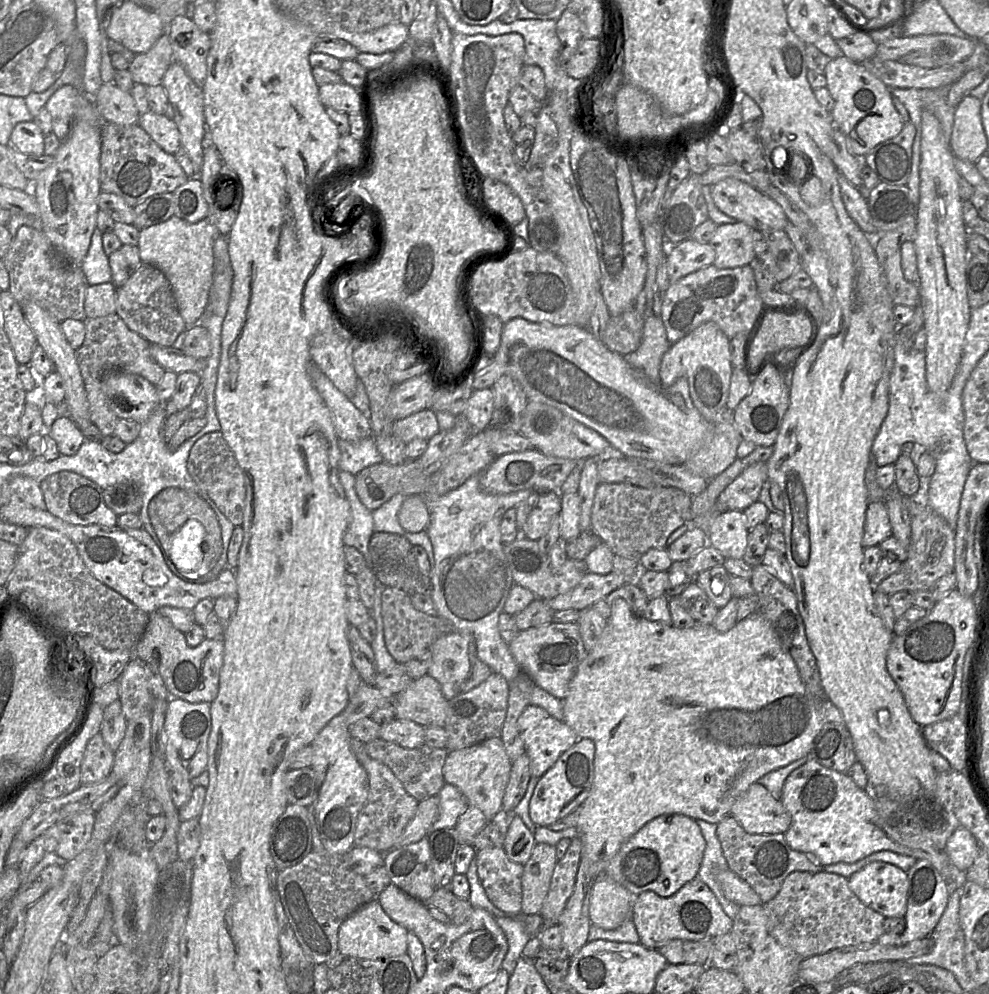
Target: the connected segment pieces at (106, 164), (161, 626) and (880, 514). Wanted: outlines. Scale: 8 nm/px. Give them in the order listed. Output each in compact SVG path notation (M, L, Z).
M104 123L100 137L100 189L122 197L131 207L153 195L172 193L189 179L174 156L166 153L139 124Z
M158 611L149 614L145 632L133 649L135 658L153 665L161 675L170 697L190 703L211 703L218 695L219 677L224 659L224 637L205 638L198 646L191 647L185 634Z
M871 502L866 510L862 546L878 546L882 541L892 536L886 503Z

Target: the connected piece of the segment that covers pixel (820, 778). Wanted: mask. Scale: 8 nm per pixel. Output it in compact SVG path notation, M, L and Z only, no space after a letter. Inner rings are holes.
M808 759L788 776L780 800L792 819L791 826L784 833L786 842L792 849L811 856L821 866L855 863L875 852L892 851L928 860L948 881L949 859L945 850L893 829L878 813L870 793L858 787L846 773Z

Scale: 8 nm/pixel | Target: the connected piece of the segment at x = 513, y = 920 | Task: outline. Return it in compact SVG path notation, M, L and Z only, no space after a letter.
M497 917L496 923L502 929L507 940L507 952L502 960L501 969L509 975L514 971L518 959L522 956L522 950L531 938L523 923L516 917Z

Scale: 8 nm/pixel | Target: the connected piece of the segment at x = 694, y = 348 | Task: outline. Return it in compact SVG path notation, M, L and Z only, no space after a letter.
M706 322L684 338L672 344L663 355L659 383L663 387L673 385L678 378L685 376L688 381L692 403L708 421L718 417L718 411L726 406L730 378L733 371L730 362L730 339L714 322Z

